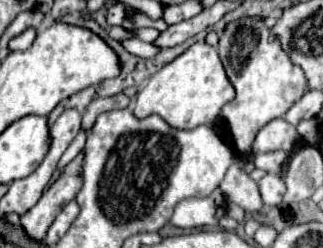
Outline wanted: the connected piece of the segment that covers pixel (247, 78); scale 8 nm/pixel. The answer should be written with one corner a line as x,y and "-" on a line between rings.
239,18
227,24
219,40
219,56
227,78
237,90
237,96
223,106
221,116
231,130
238,154
249,154
257,132
271,120
281,118
291,108
291,104
295,104
295,100
307,92
305,76
303,70
295,66
281,50
279,40
269,40
269,28
261,18

